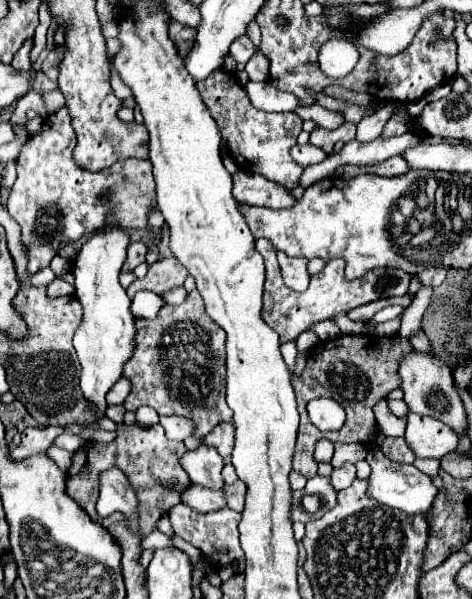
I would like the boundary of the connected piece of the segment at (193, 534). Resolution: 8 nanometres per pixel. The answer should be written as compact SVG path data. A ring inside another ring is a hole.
M179 503L179 505L175 505L175 509L169 511L169 519L175 529L175 535L183 537L185 541L189 541L197 549L201 549L207 557L211 557L213 569L219 569L219 567L243 557L243 549L239 545L239 529L237 529L239 521L241 521L241 513L237 513L229 507L213 511L213 513L197 513L189 505Z

